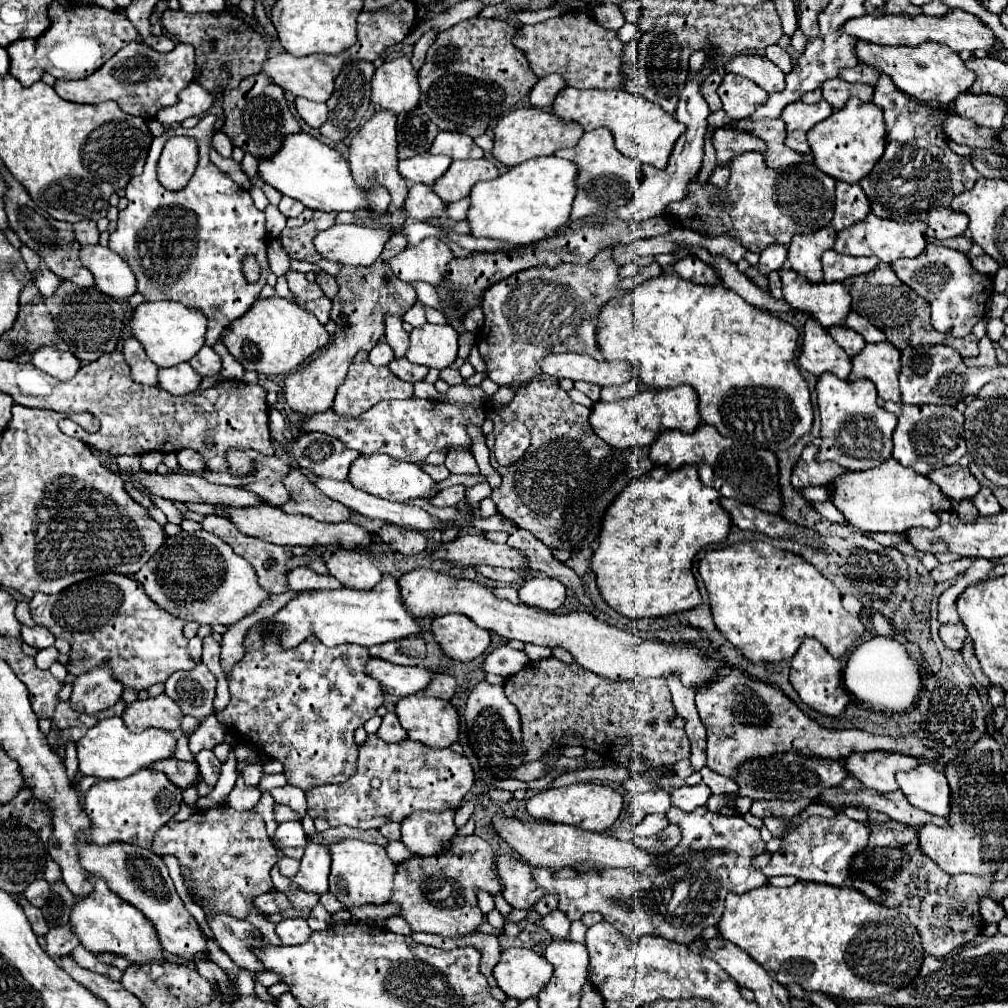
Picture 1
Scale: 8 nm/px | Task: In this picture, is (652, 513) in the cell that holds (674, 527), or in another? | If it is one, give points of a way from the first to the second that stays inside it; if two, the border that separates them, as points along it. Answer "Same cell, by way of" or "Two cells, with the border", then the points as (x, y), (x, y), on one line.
Same cell, by way of (671, 523)

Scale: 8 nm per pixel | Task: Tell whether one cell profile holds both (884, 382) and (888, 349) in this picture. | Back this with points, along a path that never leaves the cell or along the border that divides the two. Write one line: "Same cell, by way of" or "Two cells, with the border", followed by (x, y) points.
Same cell, by way of (876, 359)

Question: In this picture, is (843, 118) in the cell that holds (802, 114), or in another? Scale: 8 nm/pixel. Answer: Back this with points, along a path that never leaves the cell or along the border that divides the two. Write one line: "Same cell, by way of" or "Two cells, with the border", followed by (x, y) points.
Two cells, with the border (810, 154), (806, 137), (808, 131), (816, 123), (820, 123), (820, 121), (824, 121), (824, 119), (832, 115), (833, 110)

